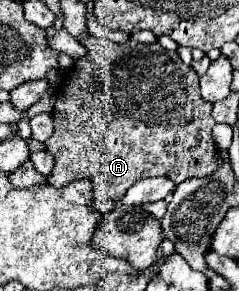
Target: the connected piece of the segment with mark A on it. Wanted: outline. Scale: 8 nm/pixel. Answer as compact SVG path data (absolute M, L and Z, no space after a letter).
M88 32L78 40L86 48L86 56L74 60L72 70L68 70L66 80L56 90L56 104L52 110L54 134L44 142L46 150L54 156L54 168L48 176L52 186L62 188L72 180L86 178L94 186L94 200L112 198L118 202L126 190L142 178L166 176L180 184L188 178L210 176L218 170L218 146L210 136L216 124L212 118L214 106L202 100L198 74L180 60L178 52L164 50L158 42L140 44L128 40L116 44Z

